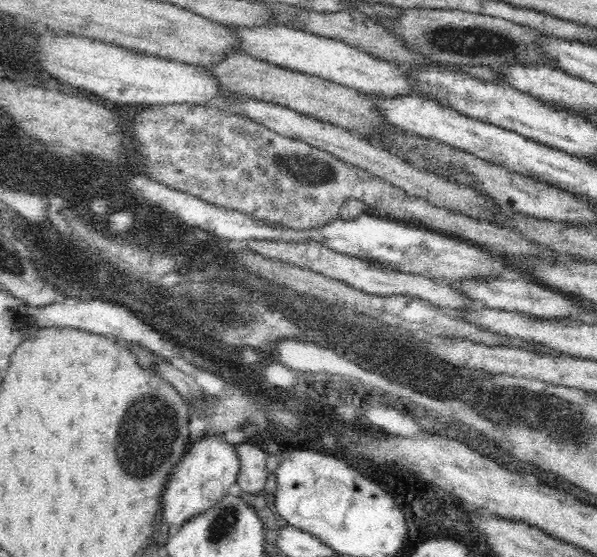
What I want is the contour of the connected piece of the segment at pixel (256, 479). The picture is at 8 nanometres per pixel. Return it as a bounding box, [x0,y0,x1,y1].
[234,439,268,495]

